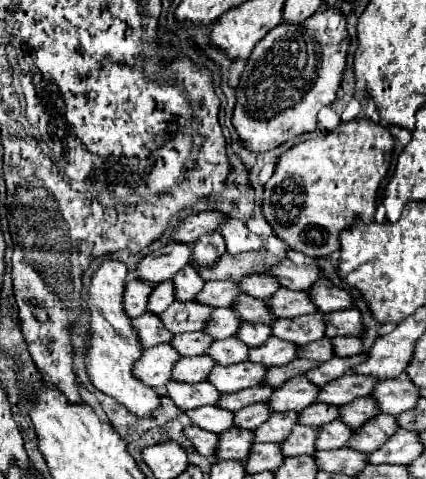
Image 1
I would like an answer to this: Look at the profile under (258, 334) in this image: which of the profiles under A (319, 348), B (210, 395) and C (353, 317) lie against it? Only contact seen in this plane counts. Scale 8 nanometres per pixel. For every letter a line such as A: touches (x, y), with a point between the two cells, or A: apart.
A: apart
B: apart
C: apart

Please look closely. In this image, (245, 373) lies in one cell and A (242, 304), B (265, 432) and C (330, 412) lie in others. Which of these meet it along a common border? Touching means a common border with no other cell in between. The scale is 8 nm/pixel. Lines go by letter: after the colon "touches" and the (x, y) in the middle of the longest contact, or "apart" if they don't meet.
A: apart
B: apart
C: apart

